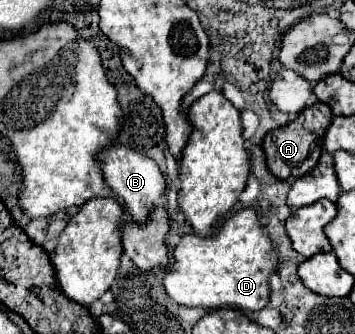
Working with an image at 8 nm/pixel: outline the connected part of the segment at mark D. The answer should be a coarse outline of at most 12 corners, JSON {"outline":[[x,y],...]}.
{"outline":[[253,208],[183,236],[183,306],[263,310],[277,250]]}

